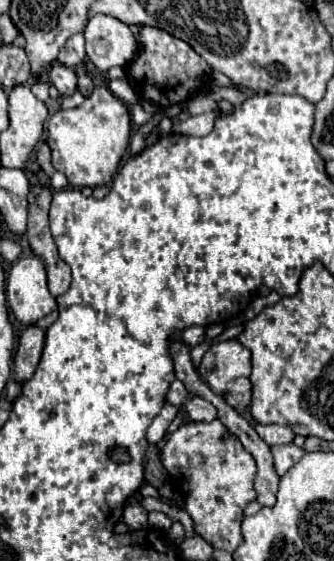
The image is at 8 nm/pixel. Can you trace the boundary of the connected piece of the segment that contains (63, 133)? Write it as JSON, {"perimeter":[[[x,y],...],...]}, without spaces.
{"perimeter":[[[105,85],[95,87],[91,97],[77,109],[59,109],[47,127],[47,145],[53,153],[53,167],[67,175],[73,187],[101,187],[111,183],[119,169],[121,157],[129,145],[131,117],[123,101],[119,101]]]}

